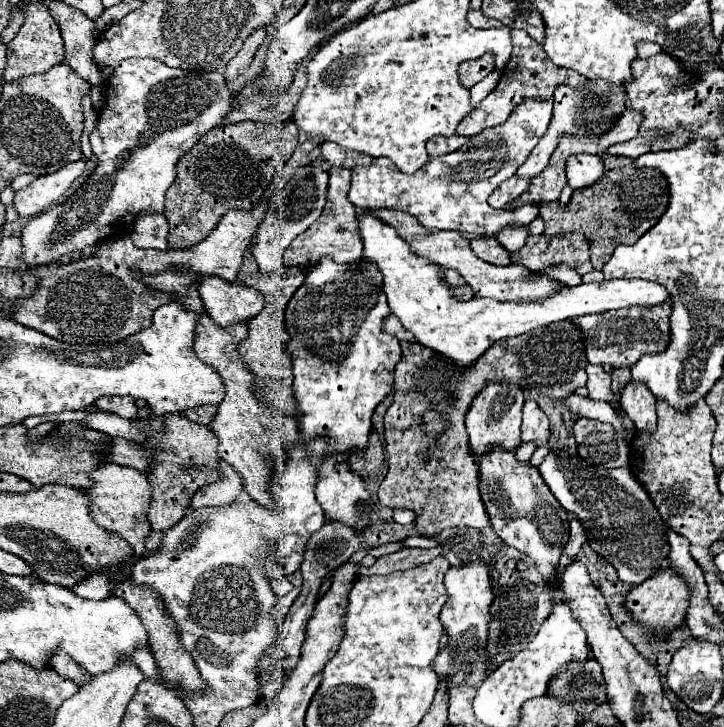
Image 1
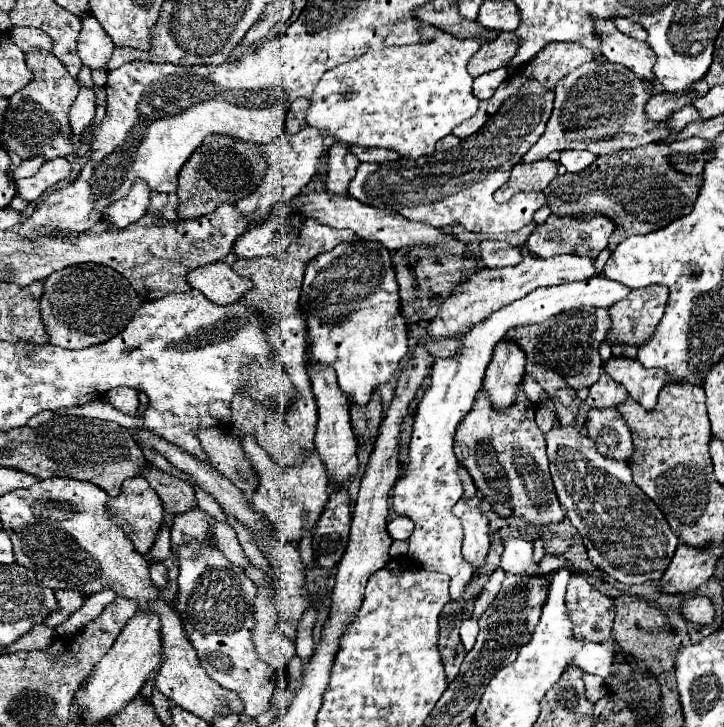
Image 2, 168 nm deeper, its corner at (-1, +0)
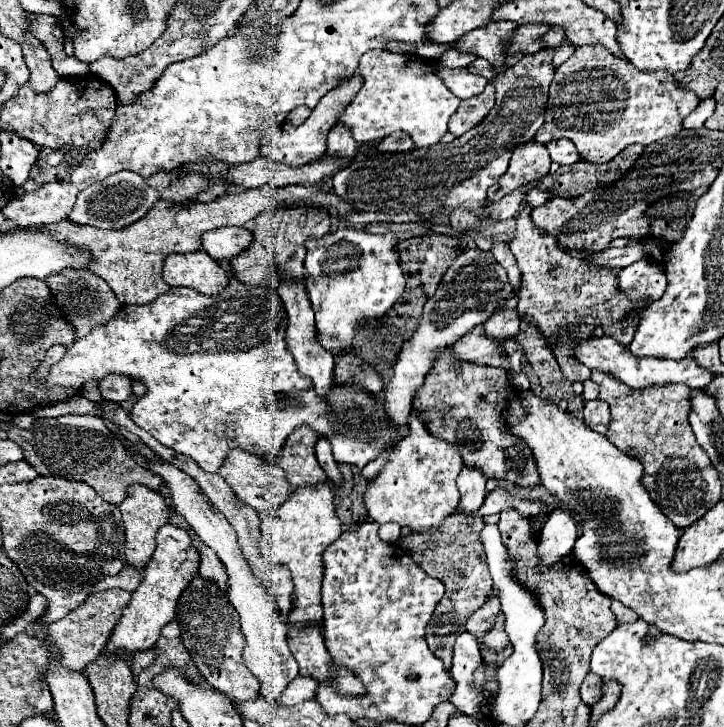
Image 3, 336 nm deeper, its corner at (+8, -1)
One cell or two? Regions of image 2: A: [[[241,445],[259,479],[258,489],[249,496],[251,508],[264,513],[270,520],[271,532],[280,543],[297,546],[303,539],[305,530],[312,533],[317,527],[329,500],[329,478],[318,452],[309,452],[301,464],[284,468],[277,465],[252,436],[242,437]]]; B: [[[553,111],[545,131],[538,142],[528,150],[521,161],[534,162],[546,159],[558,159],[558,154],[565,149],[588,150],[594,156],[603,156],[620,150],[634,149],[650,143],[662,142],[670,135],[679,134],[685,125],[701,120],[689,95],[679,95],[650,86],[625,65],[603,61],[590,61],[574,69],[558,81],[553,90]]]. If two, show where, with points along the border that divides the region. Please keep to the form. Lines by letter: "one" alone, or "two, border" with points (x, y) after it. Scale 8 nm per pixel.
A: one
B: two, border (657, 90), (644, 105), (644, 113), (650, 119), (663, 120), (677, 108), (690, 104)

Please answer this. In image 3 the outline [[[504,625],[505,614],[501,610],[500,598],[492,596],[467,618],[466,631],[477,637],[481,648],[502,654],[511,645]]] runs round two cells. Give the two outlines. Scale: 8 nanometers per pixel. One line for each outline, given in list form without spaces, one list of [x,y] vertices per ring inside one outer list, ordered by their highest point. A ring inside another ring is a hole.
[[[492,596],[485,600],[478,610],[475,610],[466,622],[466,631],[477,637],[478,643],[482,642],[482,636],[490,630],[496,615],[501,613],[500,598]]]
[[[501,612],[496,615],[493,626],[490,630],[482,636],[481,648],[486,648],[495,651],[496,654],[502,654],[502,652],[511,645],[509,641],[509,635],[505,632],[505,614]]]

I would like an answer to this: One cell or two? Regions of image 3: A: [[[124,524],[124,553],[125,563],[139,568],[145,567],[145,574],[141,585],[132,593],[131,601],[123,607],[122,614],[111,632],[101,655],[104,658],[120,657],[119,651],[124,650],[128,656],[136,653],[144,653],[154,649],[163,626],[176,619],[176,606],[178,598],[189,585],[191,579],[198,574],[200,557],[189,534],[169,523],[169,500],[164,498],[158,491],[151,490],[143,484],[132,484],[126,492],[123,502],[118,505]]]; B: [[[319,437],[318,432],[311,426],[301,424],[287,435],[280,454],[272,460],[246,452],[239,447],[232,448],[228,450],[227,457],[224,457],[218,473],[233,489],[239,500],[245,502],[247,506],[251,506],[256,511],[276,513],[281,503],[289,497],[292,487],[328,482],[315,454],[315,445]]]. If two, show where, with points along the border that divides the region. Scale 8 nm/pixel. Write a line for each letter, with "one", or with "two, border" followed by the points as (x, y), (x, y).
A: two, border (168, 523), (165, 523), (156, 532), (156, 544), (144, 566)
B: two, border (272, 460), (283, 470), (287, 481), (292, 486)

